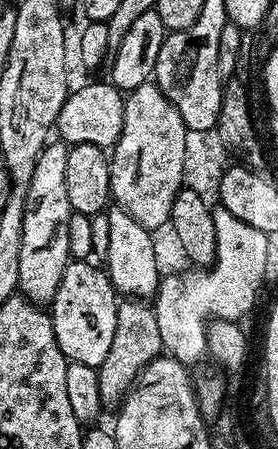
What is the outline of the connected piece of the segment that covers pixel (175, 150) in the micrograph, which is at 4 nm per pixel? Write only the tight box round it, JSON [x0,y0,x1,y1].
[110,82,187,230]

